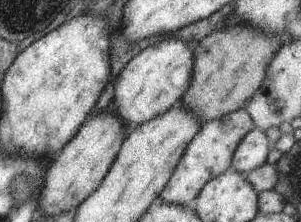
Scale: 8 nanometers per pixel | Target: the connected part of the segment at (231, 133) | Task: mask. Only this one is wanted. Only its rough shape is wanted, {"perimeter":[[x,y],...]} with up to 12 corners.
{"perimeter":[[244,109],[209,120],[158,200],[190,206],[254,129]]}

